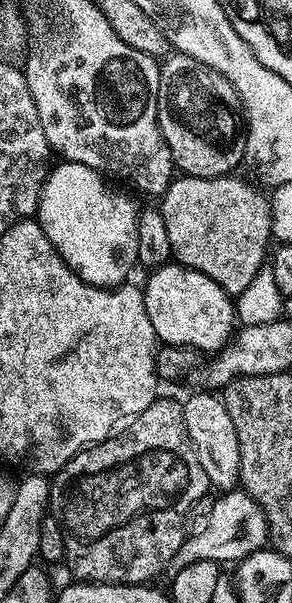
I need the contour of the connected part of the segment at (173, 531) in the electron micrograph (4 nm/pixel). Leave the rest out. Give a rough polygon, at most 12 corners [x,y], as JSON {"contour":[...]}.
{"contour":[[155,399],[53,477],[75,581],[146,584],[211,487]]}

